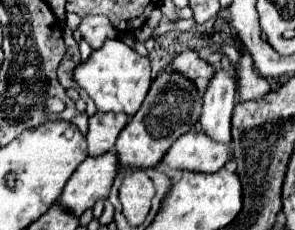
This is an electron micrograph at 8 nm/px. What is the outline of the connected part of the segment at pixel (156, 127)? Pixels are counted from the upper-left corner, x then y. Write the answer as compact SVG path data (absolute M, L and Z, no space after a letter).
M162 71L158 79L152 83L148 97L140 111L130 119L116 141L116 155L120 165L128 165L134 169L148 169L156 167L160 159L168 153L172 143L184 135L186 131L194 129L200 117L202 93L196 93L192 81L184 81L184 77L176 77L176 73Z

